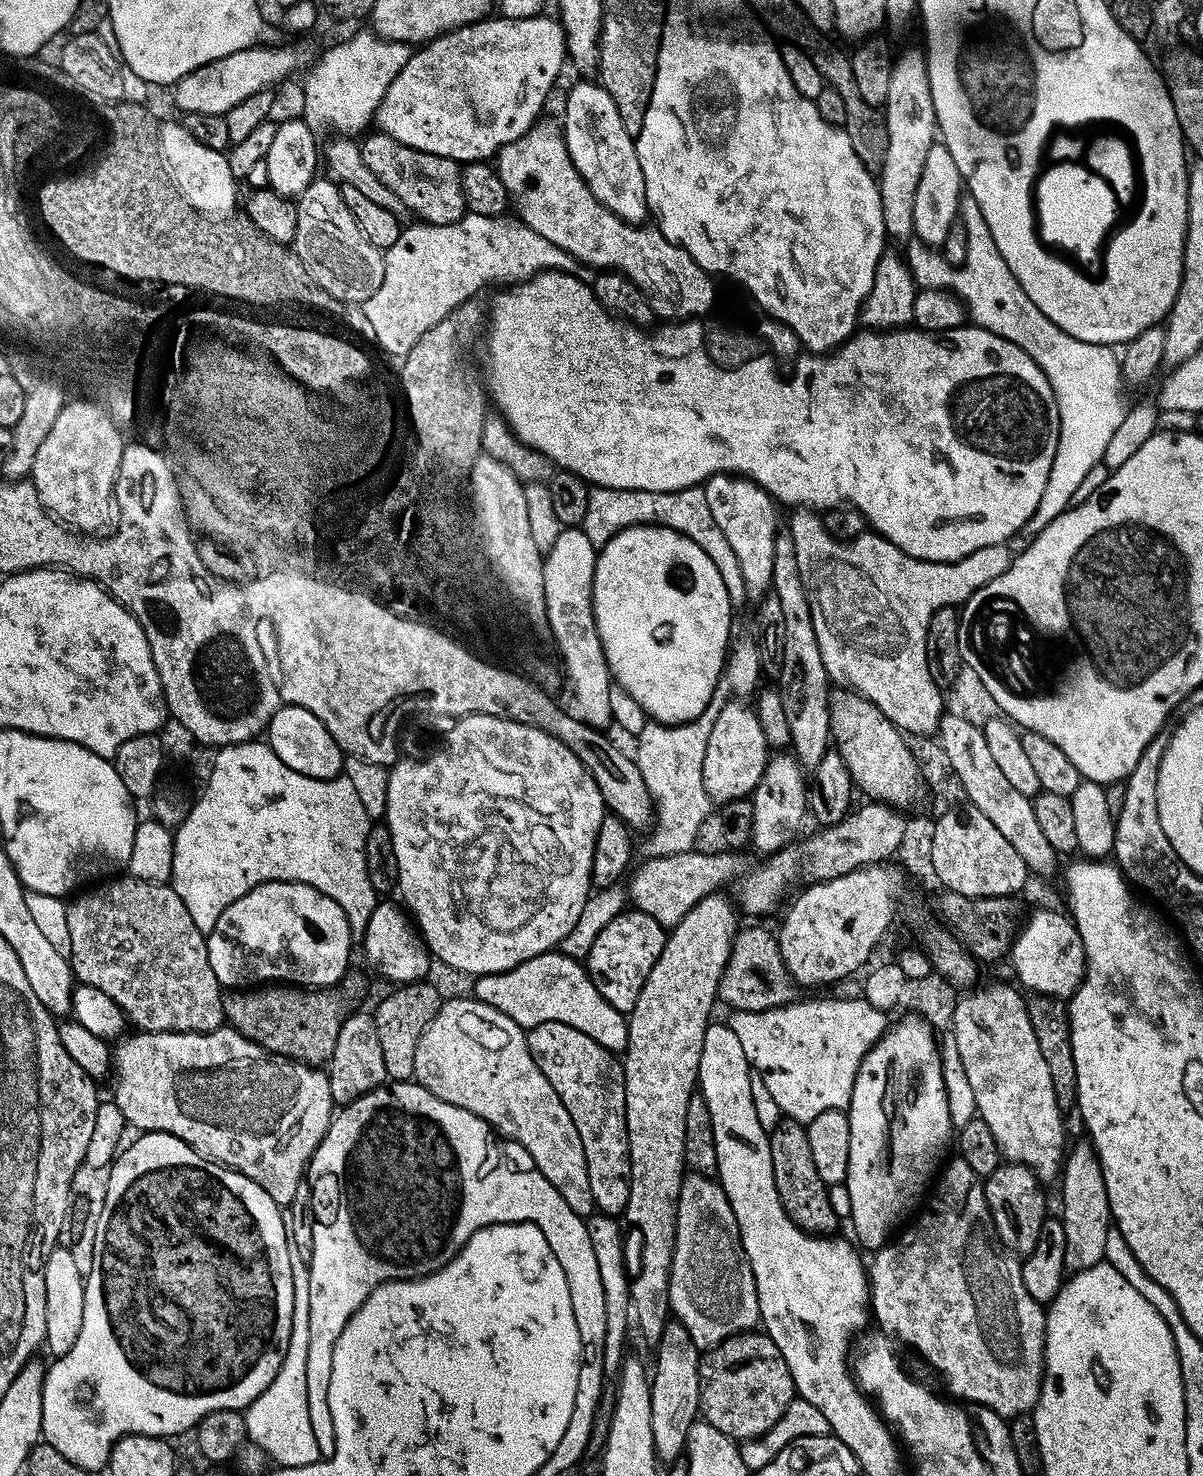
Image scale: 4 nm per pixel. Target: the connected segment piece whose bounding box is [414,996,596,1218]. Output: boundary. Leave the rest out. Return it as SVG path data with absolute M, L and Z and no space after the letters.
M475 998L445 999L430 1026L426 1026L418 1038L418 1050L414 1050L414 1080L442 1102L482 1118L499 1135L501 1132L514 1143L521 1144L531 1167L537 1168L546 1182L562 1194L566 1206L570 1206L574 1214L585 1218L593 1215L596 1203L594 1194L590 1194L590 1178L586 1175L586 1150L582 1150L582 1138L578 1138L574 1118L570 1118L566 1106L562 1106L562 1098L554 1094L554 1086L546 1082L546 1074L538 1070L528 1049L525 1029L501 1010Z

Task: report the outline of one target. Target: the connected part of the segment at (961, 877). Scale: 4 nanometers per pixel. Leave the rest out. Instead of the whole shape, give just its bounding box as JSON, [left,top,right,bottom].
[931,806,1030,898]

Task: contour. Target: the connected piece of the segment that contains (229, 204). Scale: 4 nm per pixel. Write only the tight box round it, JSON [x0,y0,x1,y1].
[160,123,237,219]

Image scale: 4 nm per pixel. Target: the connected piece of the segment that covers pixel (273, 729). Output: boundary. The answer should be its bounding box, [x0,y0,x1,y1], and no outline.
[266,704,345,780]

